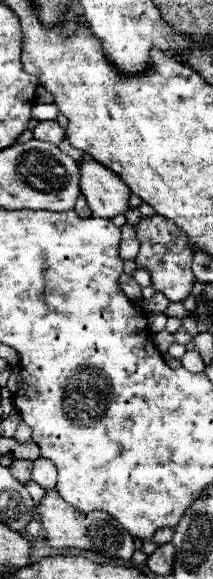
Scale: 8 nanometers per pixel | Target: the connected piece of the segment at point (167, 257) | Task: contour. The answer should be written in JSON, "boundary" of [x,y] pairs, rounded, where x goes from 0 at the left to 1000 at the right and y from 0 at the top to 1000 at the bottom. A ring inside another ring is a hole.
{"boundary":[[[751,371],[667,375],[638,389],[638,406],[657,416],[657,434],[638,440],[638,458],[704,472],[714,496],[751,506],[770,506],[798,520],[854,520],[892,509],[911,492],[901,475],[901,440],[911,434],[883,427],[883,416],[864,420],[873,406],[826,392],[817,385],[789,385],[789,378],[751,378]]]}

